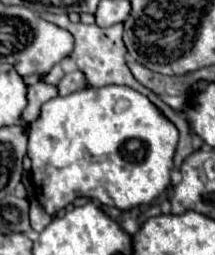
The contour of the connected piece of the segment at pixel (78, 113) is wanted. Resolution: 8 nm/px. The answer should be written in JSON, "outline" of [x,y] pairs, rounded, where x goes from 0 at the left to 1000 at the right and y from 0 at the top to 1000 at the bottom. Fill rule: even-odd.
{"outline":[[[470,337],[395,345],[312,376],[237,384],[200,408],[191,447],[135,486],[135,620],[144,620],[144,714],[172,784],[219,839],[256,839],[321,808],[349,776],[442,776],[516,816],[619,816],[712,792],[795,714],[805,604],[823,580],[823,502],[767,463],[767,447],[665,369],[600,337]],[[386,588],[423,604],[488,604],[488,635],[386,627]]]}

